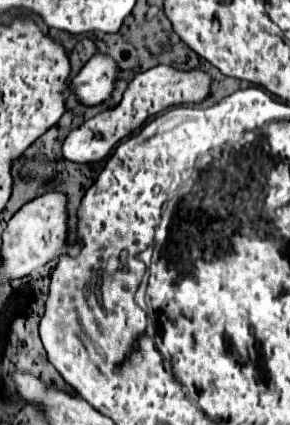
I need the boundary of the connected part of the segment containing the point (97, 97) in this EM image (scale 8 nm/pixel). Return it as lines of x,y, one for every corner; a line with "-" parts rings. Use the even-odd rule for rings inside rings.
97,52
71,80
71,94
75,94
75,98
85,106
101,104
113,92
115,70
117,64
113,58

